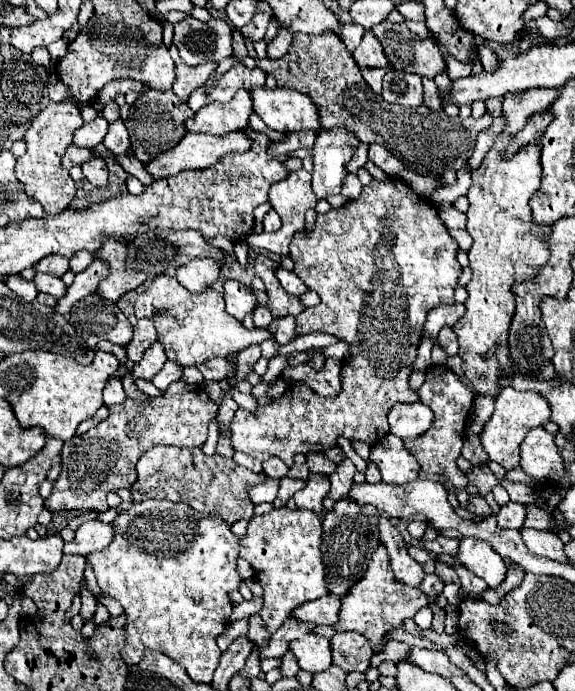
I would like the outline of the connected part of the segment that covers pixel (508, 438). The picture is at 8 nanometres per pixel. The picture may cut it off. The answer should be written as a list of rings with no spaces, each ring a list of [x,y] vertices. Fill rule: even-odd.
[[[511,386],[503,388],[495,398],[495,412],[481,432],[481,444],[489,460],[501,464],[505,470],[515,468],[521,460],[521,442],[525,440],[527,432],[543,426],[549,420],[549,414],[547,402],[541,396],[535,396],[535,392],[517,392]]]

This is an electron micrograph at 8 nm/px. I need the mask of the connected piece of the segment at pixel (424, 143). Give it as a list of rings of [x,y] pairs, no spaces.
[[[323,32],[319,36],[295,34],[287,54],[273,62],[273,70],[269,70],[269,74],[275,76],[277,86],[295,88],[311,98],[319,108],[321,132],[343,128],[359,142],[377,142],[399,158],[407,170],[423,176],[439,178],[445,170],[461,170],[475,148],[477,134],[491,124],[489,114],[479,120],[461,120],[459,116],[447,116],[445,110],[435,112],[427,106],[403,108],[399,104],[387,104],[367,86],[351,52],[331,32]]]

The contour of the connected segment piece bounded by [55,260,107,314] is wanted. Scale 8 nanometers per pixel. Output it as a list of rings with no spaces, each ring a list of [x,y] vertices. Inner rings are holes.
[[[95,260],[89,268],[85,268],[83,272],[79,272],[75,276],[75,282],[67,288],[67,300],[63,300],[63,304],[57,304],[55,312],[57,314],[67,314],[69,308],[77,300],[81,300],[81,298],[89,296],[91,292],[95,292],[97,284],[99,284],[99,280],[103,280],[103,276],[107,276],[107,264]]]

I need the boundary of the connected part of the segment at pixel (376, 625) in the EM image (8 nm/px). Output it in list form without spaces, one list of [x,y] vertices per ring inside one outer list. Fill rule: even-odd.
[[[381,546],[373,554],[363,580],[359,580],[355,588],[351,588],[349,596],[341,598],[339,620],[333,624],[333,628],[335,632],[363,634],[369,640],[373,654],[379,654],[383,652],[385,640],[389,638],[389,634],[397,628],[403,628],[403,622],[413,618],[423,606],[427,606],[427,598],[419,588],[407,588],[407,586],[395,584],[395,578],[389,568],[389,560],[387,560],[387,550]]]

